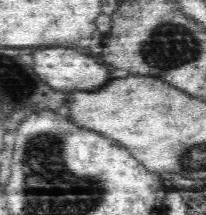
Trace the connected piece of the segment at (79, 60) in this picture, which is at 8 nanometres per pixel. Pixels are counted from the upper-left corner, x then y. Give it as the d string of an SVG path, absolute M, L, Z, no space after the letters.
M45 48L31 54L33 68L53 90L91 91L109 80L109 70L91 56L69 48Z

